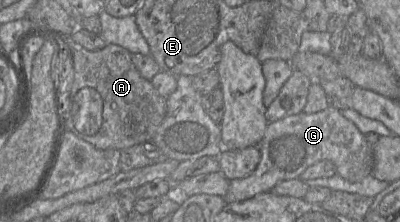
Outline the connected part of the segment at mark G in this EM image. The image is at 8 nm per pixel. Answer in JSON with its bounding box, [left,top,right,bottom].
[223,105,373,204]

